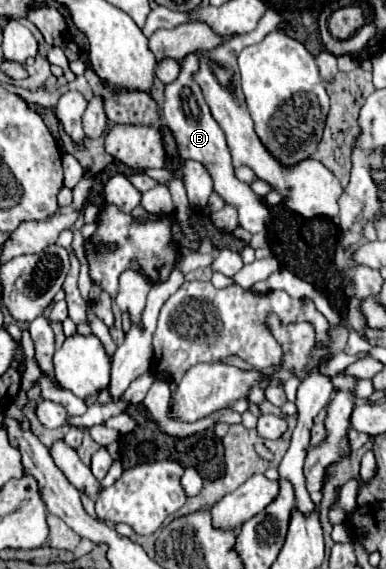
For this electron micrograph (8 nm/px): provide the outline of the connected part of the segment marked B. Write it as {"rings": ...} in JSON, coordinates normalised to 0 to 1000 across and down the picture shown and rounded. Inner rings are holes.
{"rings":[[[487,95],[466,105],[466,134],[456,144],[430,151],[430,176],[420,186],[420,200],[430,211],[430,221],[440,225],[440,232],[451,236],[456,257],[461,257],[461,271],[466,278],[487,278],[487,281],[508,281],[518,285],[549,309],[554,320],[554,337],[596,362],[606,362],[617,369],[617,387],[622,397],[653,411],[663,408],[684,408],[689,390],[694,390],[694,362],[684,362],[684,351],[674,344],[658,341],[658,334],[611,313],[606,306],[606,292],[601,292],[601,278],[596,278],[596,264],[591,253],[580,246],[580,232],[575,225],[560,218],[560,211],[544,200],[544,190],[523,169],[518,151],[508,151],[508,144],[497,144],[497,130],[513,123],[513,102],[503,95]]]}

